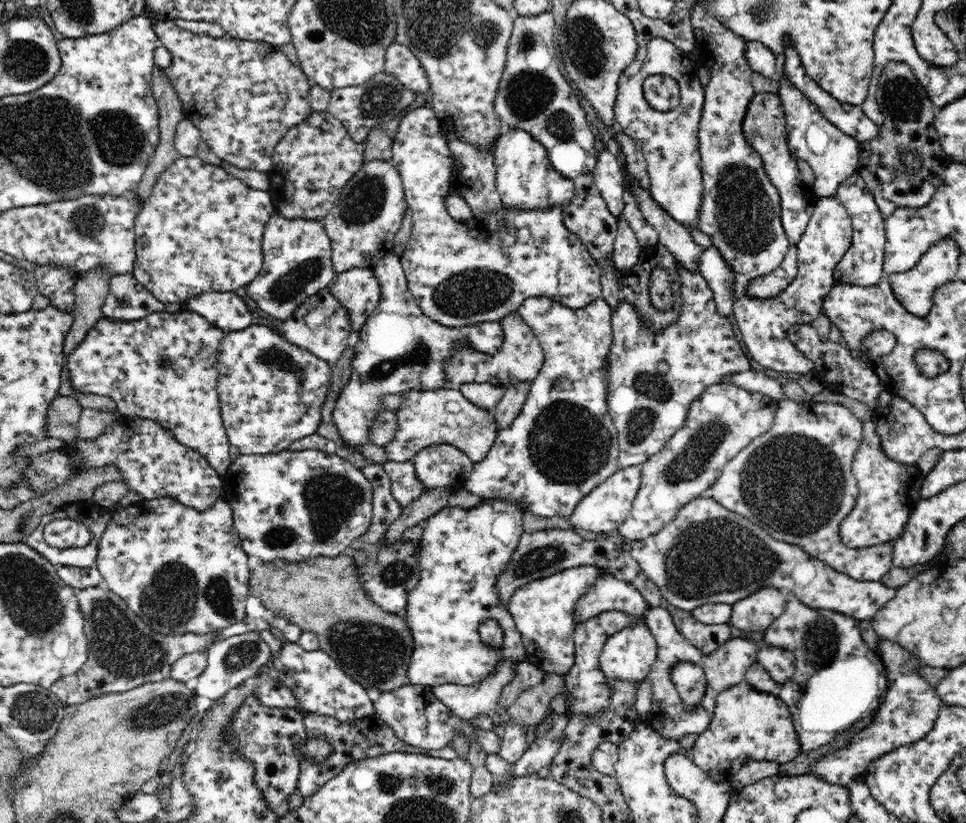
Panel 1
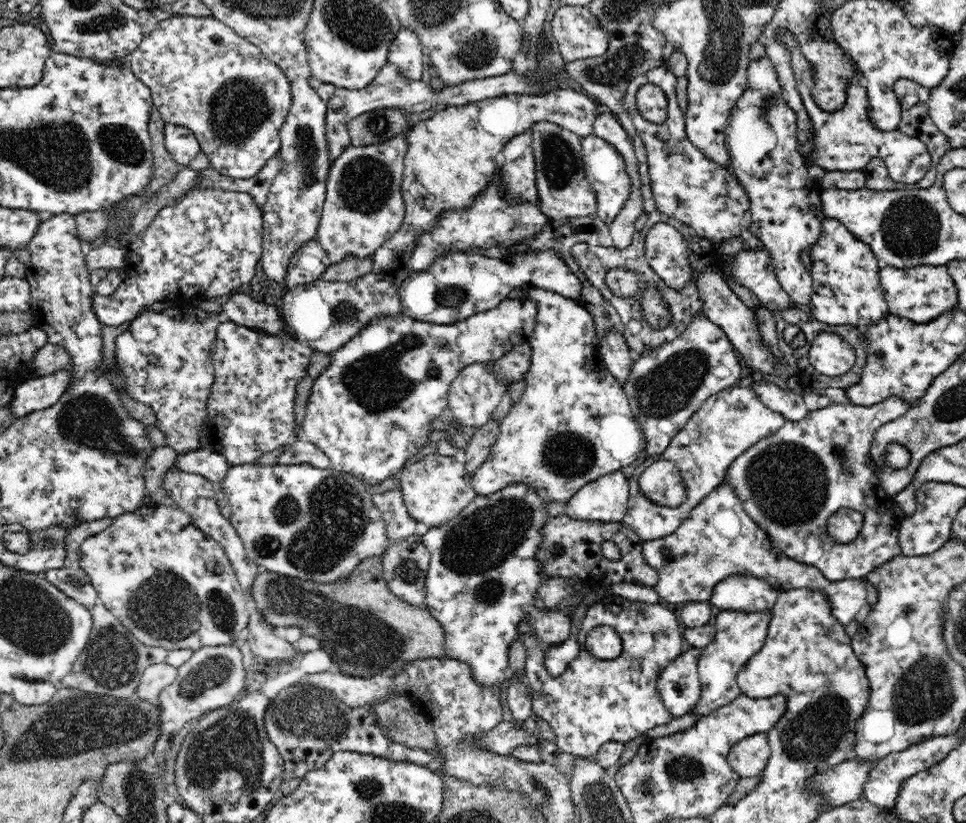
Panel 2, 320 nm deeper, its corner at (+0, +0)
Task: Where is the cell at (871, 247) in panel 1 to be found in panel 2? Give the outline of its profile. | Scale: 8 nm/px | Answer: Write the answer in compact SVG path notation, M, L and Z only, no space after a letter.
M824 217L820 236L811 246L809 257L813 290L806 308L816 320L828 325L868 327L888 316L876 255L839 220Z

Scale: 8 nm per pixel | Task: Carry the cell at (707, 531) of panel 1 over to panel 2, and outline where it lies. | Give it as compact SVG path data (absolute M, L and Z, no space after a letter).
M726 486L710 492L698 506L691 510L689 518L685 519L672 534L642 542L642 555L646 564L658 571L658 580L654 587L659 597L670 604L708 601L714 587L730 575L752 575L764 579L779 591L794 588L821 590L831 604L832 614L844 625L850 624L854 616L862 610L862 606L867 603L865 579L828 580L815 566L802 564L800 561L784 556L783 552L768 538L766 531L745 512L742 501L735 491L729 490Z

